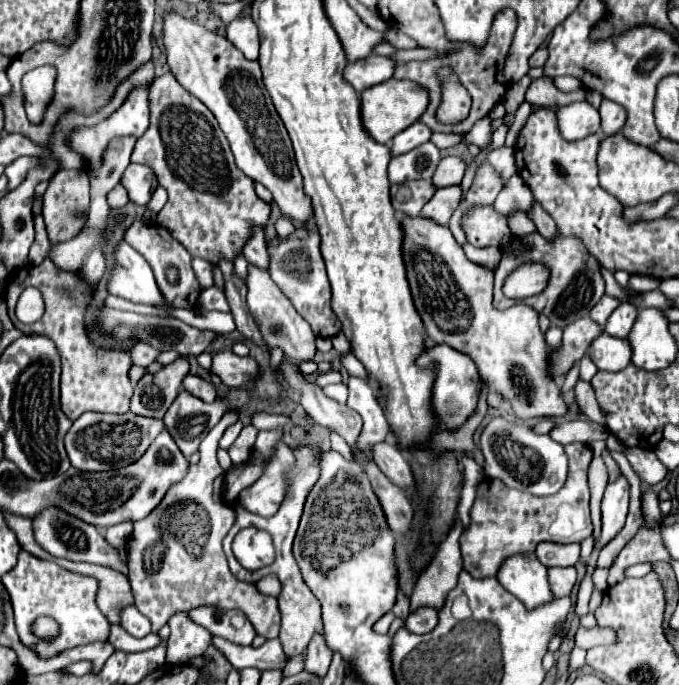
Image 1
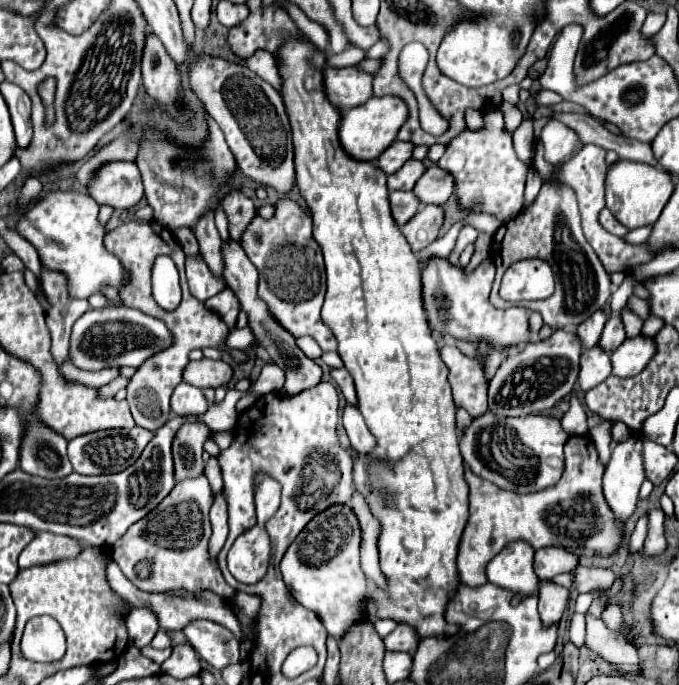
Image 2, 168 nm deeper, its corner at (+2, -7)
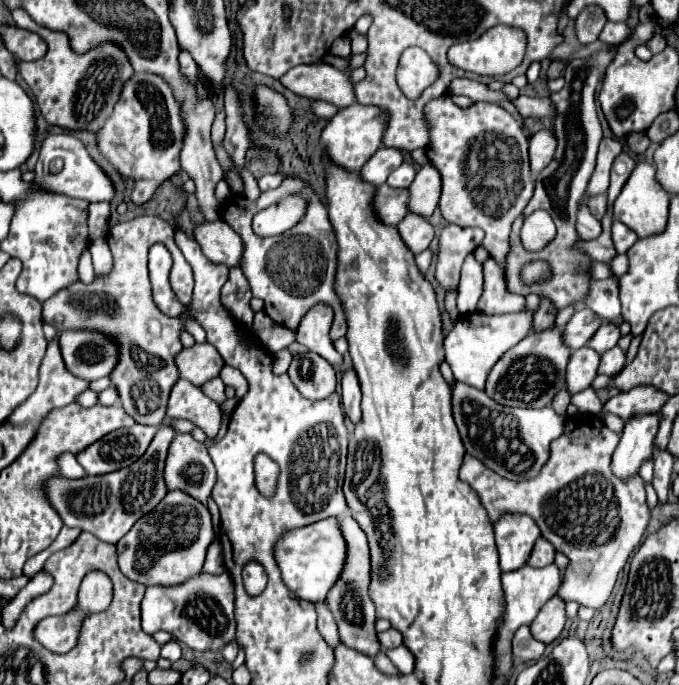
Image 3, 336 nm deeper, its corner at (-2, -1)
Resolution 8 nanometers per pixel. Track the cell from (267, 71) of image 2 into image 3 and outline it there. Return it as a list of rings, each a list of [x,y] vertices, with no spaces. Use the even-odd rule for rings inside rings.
[[[314,100],[310,104],[310,110],[318,118],[326,118],[326,120],[331,119],[337,113],[337,108],[334,105],[328,102],[322,102],[322,100]]]

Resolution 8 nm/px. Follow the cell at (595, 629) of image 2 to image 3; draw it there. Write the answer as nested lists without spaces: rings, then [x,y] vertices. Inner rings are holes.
[[[576,414],[576,416],[568,418],[566,432],[550,444],[550,460],[546,462],[542,472],[532,480],[524,480],[524,482],[506,480],[506,478],[498,476],[496,472],[492,472],[490,468],[484,468],[484,464],[480,460],[476,460],[474,456],[468,456],[468,454],[464,456],[464,464],[460,468],[460,474],[462,474],[460,480],[470,484],[470,488],[478,494],[492,524],[496,524],[496,520],[504,514],[528,514],[538,524],[542,536],[548,542],[552,542],[552,546],[558,552],[562,552],[570,558],[570,566],[566,570],[566,576],[558,590],[558,596],[564,602],[576,600],[576,602],[590,606],[594,610],[600,610],[606,604],[608,596],[612,594],[618,572],[626,566],[630,554],[640,546],[642,534],[650,520],[650,510],[646,506],[644,482],[640,480],[640,476],[620,482],[610,470],[610,458],[618,446],[618,440],[620,440],[620,436],[614,434],[612,430],[608,430],[598,416]]]

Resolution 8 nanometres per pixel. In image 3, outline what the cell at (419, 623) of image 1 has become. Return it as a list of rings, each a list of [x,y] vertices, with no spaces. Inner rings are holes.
[[[390,628],[382,634],[378,634],[378,638],[380,638],[380,644],[382,644],[382,650],[396,648],[396,646],[404,644],[404,636],[400,636],[400,632],[396,632],[396,628]]]

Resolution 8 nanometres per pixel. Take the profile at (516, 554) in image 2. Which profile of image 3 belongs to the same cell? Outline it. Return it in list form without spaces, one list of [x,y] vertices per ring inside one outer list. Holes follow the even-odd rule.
[[[502,516],[496,526],[496,548],[500,554],[500,570],[514,572],[528,564],[532,548],[540,538],[540,530],[530,516]]]

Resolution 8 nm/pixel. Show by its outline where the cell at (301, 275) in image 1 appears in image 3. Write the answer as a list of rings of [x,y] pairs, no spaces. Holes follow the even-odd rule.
[[[284,178],[282,184],[274,190],[262,192],[262,196],[252,202],[246,196],[232,194],[224,204],[222,204],[222,220],[228,222],[244,240],[244,260],[242,260],[242,272],[248,278],[248,284],[252,288],[252,296],[260,298],[264,302],[264,312],[276,322],[286,328],[296,328],[300,324],[300,316],[312,308],[312,304],[326,302],[334,310],[332,318],[332,328],[330,336],[332,342],[342,338],[346,334],[346,320],[342,306],[334,294],[334,274],[336,274],[336,238],[328,220],[328,212],[318,200],[318,196],[312,192],[310,186],[306,186],[302,180],[292,180]],[[284,196],[308,196],[308,208],[302,220],[292,226],[288,232],[280,236],[270,236],[270,238],[258,238],[252,232],[252,216],[260,212],[262,208],[268,208],[276,202],[280,202]]]

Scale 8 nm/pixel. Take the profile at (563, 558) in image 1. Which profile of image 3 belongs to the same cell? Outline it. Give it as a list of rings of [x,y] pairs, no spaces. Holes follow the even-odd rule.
[[[538,538],[538,542],[534,544],[534,550],[532,550],[532,556],[528,560],[528,566],[544,568],[548,564],[554,564],[554,556],[556,556],[556,548],[552,548],[552,544],[548,544],[548,540]]]

